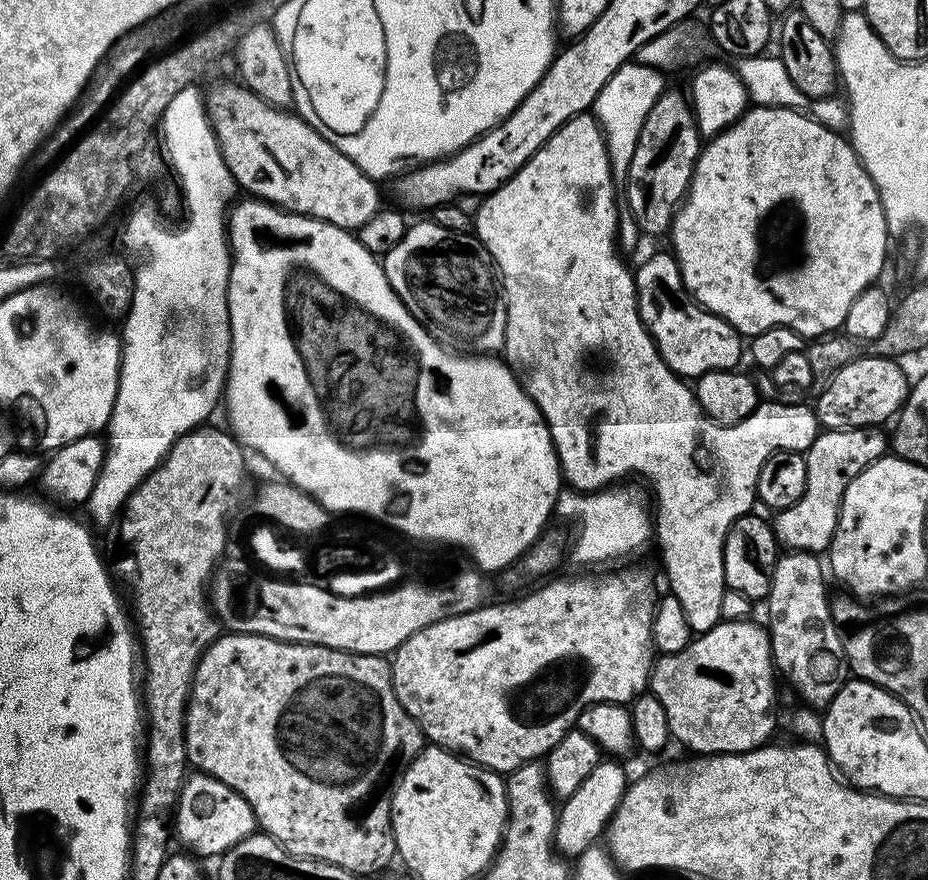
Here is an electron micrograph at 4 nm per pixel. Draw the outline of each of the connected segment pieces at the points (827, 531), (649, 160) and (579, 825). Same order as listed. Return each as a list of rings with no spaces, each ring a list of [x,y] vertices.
[[[879,427],[871,428],[829,428],[817,435],[816,441],[809,446],[806,459],[806,490],[798,502],[789,508],[781,508],[775,513],[774,527],[777,541],[785,549],[793,552],[827,553],[832,545],[834,530],[838,526],[838,514],[842,506],[842,494],[846,486],[866,466],[870,466],[890,448],[890,440]]]
[[[665,90],[650,106],[646,122],[642,122],[642,134],[634,146],[634,158],[630,158],[628,175],[628,208],[641,233],[660,236],[669,231],[678,209],[688,194],[688,183],[700,157],[702,135],[689,97],[680,92]]]
[[[601,759],[594,770],[590,770],[590,775],[582,781],[582,786],[574,790],[563,801],[564,805],[559,805],[556,818],[556,835],[554,837],[554,847],[561,856],[565,858],[579,858],[587,848],[593,847],[597,843],[596,839],[605,835],[606,829],[612,819],[616,808],[620,805],[620,799],[630,783],[630,776],[624,773],[624,768],[620,764],[615,764],[615,759]]]

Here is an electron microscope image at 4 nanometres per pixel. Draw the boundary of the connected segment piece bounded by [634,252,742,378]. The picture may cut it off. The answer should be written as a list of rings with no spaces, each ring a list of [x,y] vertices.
[[[660,252],[652,256],[640,269],[635,269],[636,304],[640,308],[640,320],[648,329],[648,335],[656,344],[660,357],[670,366],[670,370],[681,378],[699,378],[702,374],[714,370],[732,370],[740,360],[740,343],[742,337],[721,316],[716,316],[692,299],[680,277],[680,266],[675,255]]]

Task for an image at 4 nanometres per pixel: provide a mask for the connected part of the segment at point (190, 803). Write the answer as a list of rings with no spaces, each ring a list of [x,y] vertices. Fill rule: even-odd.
[[[193,771],[184,781],[180,789],[178,803],[174,809],[174,832],[180,835],[184,844],[193,848],[197,857],[213,856],[219,858],[238,842],[253,835],[258,825],[256,815],[251,806],[233,788],[208,776],[205,772]]]

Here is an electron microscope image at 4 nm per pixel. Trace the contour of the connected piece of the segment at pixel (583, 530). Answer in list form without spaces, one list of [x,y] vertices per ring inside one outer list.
[[[612,486],[598,492],[580,493],[573,488],[561,489],[555,513],[578,521],[578,534],[570,546],[570,558],[578,564],[598,564],[624,558],[640,549],[654,532],[651,511],[646,510],[641,498],[626,486]]]

